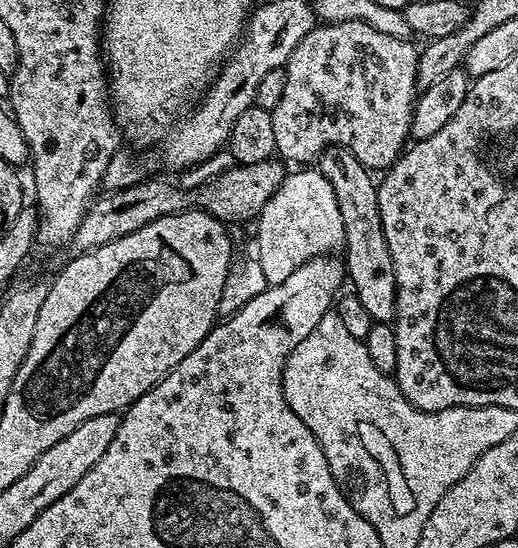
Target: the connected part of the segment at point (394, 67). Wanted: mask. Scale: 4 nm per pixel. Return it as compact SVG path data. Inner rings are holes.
M359 20L314 25L313 30L299 40L295 52L291 52L283 67L287 84L283 87L283 97L271 112L275 124L276 153L282 154L280 157L286 163L309 164L320 156L325 147L341 146L353 153L355 160L369 167L370 171L381 172L392 166L410 141L413 104L419 94L419 50L411 43L403 38L387 36L387 32L379 32L379 28L371 28L371 24Z

